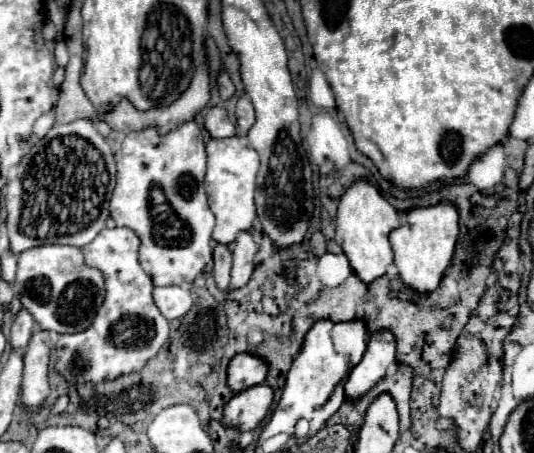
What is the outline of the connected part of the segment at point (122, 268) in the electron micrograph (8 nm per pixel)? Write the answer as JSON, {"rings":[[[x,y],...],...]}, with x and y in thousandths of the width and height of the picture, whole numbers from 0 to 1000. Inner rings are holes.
{"rings":[[[242,501],[193,506],[155,545],[159,581],[185,594],[197,611],[197,664],[159,731],[122,735],[107,748],[103,819],[125,845],[189,845],[245,828],[264,819],[309,762],[316,744],[316,709],[287,664],[287,620],[260,581],[260,545],[264,528]]]}

